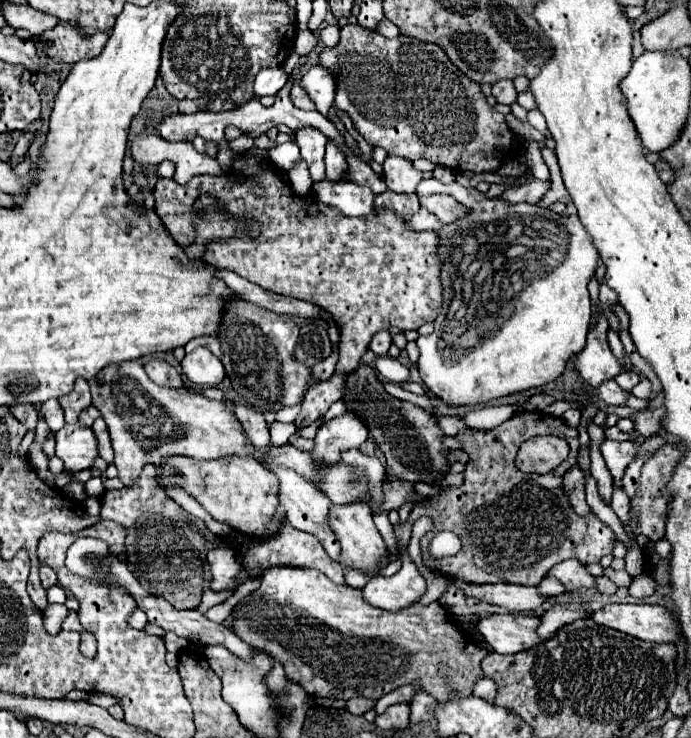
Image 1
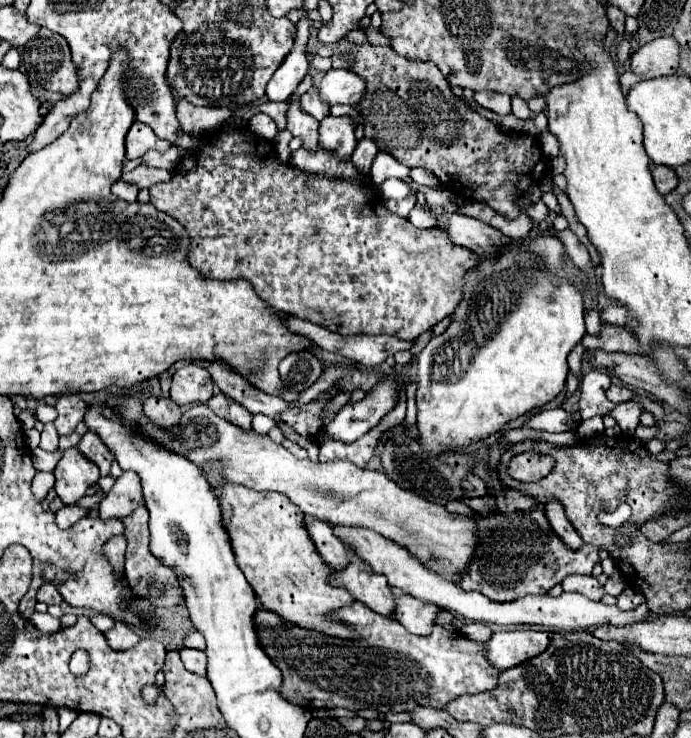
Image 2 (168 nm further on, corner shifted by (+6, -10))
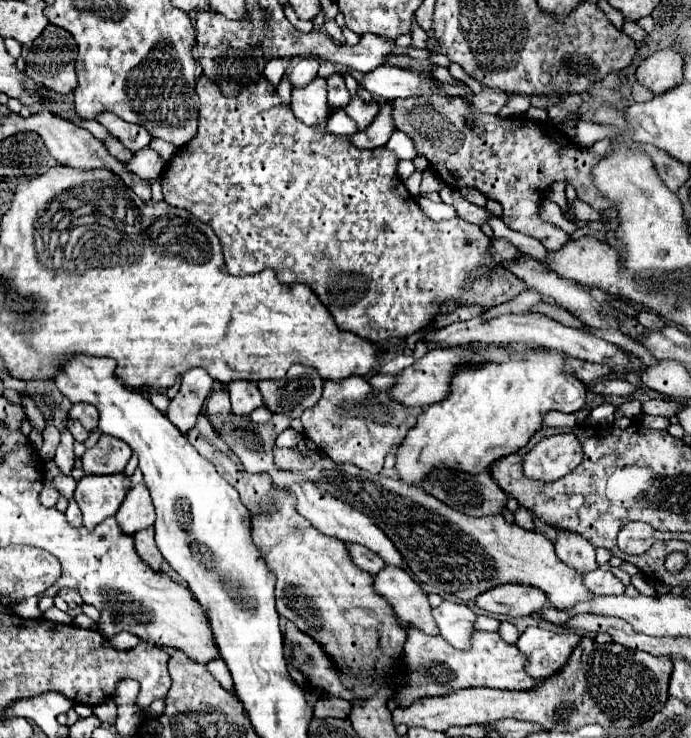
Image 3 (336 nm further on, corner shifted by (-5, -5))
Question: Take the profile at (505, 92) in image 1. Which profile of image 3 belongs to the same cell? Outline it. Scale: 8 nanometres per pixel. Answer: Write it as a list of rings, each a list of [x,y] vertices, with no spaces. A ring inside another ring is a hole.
[[[485,88],[483,92],[479,92],[479,94],[475,94],[473,98],[469,98],[469,102],[471,102],[479,112],[497,114],[497,112],[509,102],[509,94],[499,92],[499,90]]]

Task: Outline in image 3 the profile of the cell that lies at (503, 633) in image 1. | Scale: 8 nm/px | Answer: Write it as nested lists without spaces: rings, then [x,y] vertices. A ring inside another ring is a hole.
[[[529,626],[519,634],[517,648],[527,656],[525,672],[533,678],[555,674],[569,660],[571,650],[581,638],[577,634],[557,634],[545,628]]]

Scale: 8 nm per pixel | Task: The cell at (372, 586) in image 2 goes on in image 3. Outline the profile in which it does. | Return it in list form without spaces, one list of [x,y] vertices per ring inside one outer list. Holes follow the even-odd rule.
[[[385,566],[379,570],[379,574],[373,576],[373,588],[391,604],[399,622],[413,624],[425,634],[439,634],[437,624],[431,616],[427,594],[403,568],[395,570],[391,566]]]

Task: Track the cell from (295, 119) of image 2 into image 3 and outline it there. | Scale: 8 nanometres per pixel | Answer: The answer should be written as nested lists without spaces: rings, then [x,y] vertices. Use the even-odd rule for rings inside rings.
[[[315,78],[305,88],[293,88],[291,110],[307,126],[317,126],[327,120],[327,84],[325,78]]]

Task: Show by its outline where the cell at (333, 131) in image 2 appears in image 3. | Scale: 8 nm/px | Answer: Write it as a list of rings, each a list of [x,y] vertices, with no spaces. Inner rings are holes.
[[[353,96],[351,102],[349,102],[347,108],[345,108],[347,116],[349,116],[351,120],[355,120],[357,130],[365,130],[365,128],[373,122],[373,118],[377,116],[377,110],[379,110],[379,106],[377,106],[375,102],[367,104],[367,102],[363,102],[361,98],[357,98],[357,96]]]

